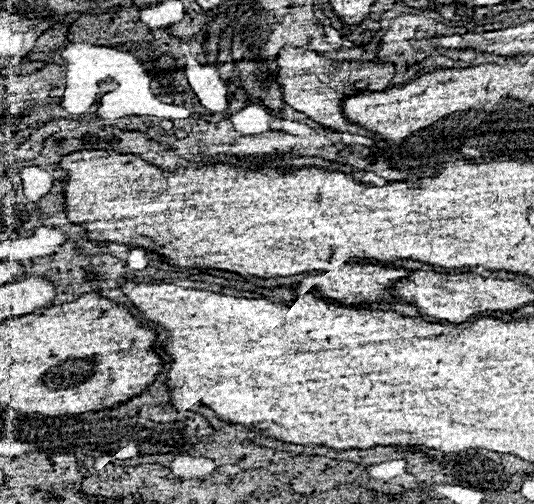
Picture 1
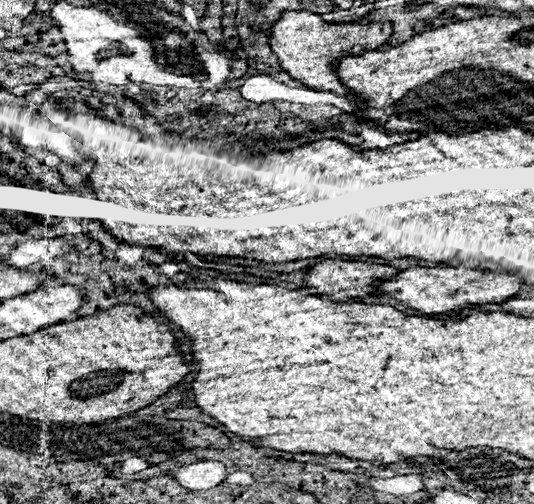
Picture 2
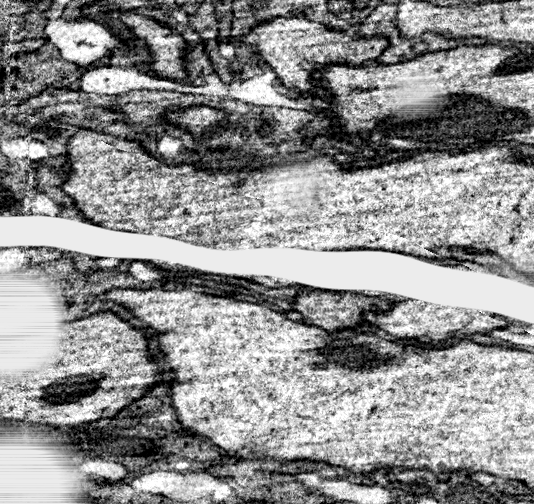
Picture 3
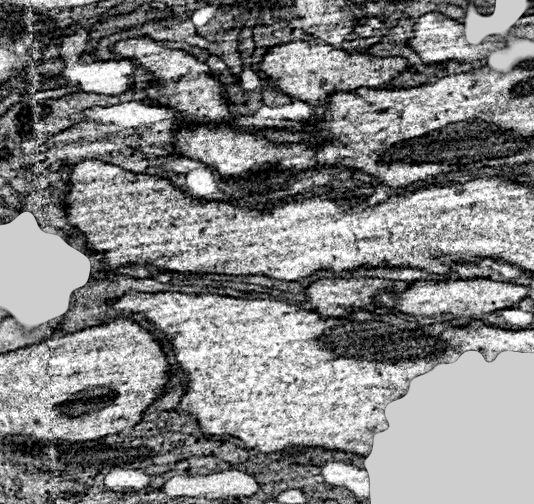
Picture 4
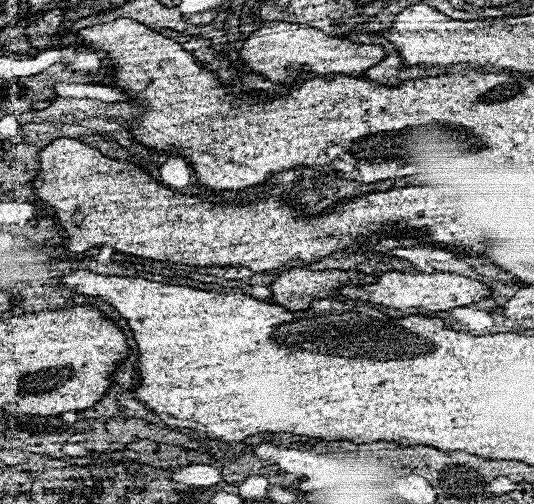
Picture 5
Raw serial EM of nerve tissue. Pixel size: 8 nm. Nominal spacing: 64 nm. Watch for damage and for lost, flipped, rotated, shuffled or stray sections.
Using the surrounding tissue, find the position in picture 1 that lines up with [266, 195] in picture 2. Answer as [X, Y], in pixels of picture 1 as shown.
[249, 223]

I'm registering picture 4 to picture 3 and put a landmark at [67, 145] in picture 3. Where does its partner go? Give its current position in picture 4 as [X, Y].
[78, 175]

